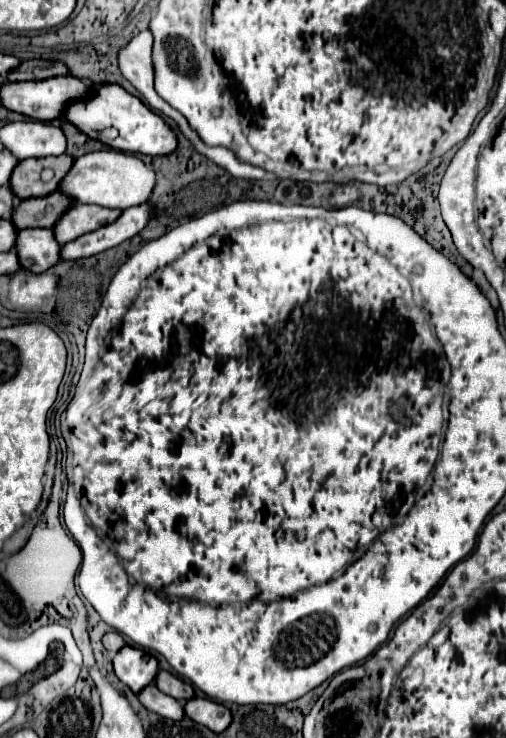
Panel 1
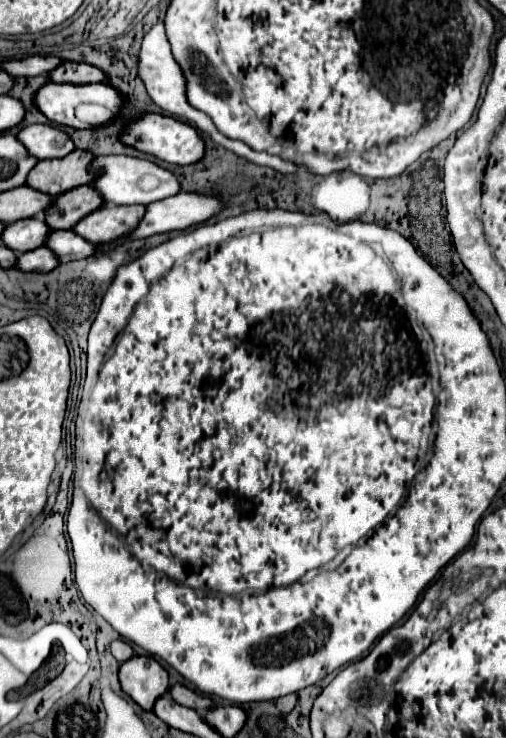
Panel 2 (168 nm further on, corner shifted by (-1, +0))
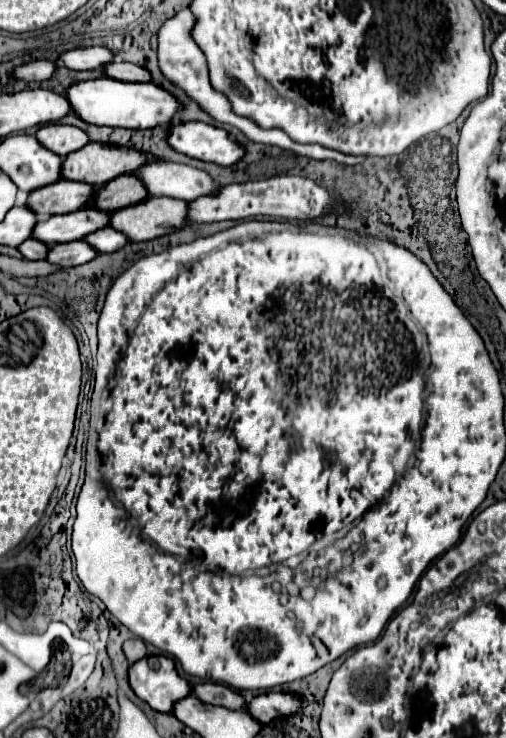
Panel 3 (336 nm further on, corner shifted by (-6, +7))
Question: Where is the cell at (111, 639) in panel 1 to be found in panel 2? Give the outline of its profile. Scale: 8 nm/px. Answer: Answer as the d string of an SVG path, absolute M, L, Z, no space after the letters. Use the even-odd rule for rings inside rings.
M117 639L117 641L111 643L111 653L113 653L113 657L115 657L119 663L123 663L123 661L127 661L127 659L133 655L133 649L131 649L131 645L129 645L127 641Z

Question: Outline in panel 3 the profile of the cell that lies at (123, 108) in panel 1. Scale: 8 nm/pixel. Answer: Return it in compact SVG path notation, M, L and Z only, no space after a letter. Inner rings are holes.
M186 122L174 126L170 130L170 144L174 150L190 158L214 162L220 166L232 166L246 154L246 148L230 140L226 130L204 122Z

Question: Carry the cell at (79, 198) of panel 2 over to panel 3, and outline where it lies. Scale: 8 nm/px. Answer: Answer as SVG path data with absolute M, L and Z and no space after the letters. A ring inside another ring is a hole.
M126 174L126 176L118 176L112 182L108 182L104 188L98 190L98 198L94 198L94 208L100 210L122 210L134 204L140 204L148 198L148 190L144 186L144 182L136 176L136 174Z

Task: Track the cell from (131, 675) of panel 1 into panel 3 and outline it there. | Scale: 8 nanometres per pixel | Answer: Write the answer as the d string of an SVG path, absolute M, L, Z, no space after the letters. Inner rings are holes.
M162 654L132 664L130 686L138 698L158 712L172 712L178 700L192 694L190 682L178 676L174 660Z

